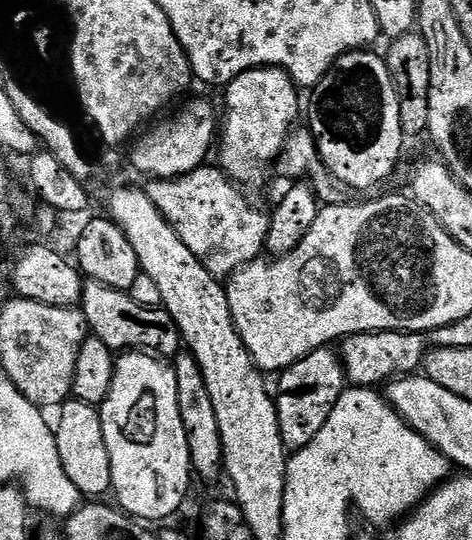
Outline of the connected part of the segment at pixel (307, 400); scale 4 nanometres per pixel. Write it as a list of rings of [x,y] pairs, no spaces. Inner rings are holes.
[[[332,347],[316,349],[279,374],[280,394],[277,392],[274,400],[282,439],[290,451],[306,447],[306,443],[310,443],[310,439],[314,439],[314,435],[322,431],[326,419],[330,419],[332,405],[338,403],[338,399],[344,393],[346,388],[344,363],[341,354],[337,350],[335,353],[334,350]]]

